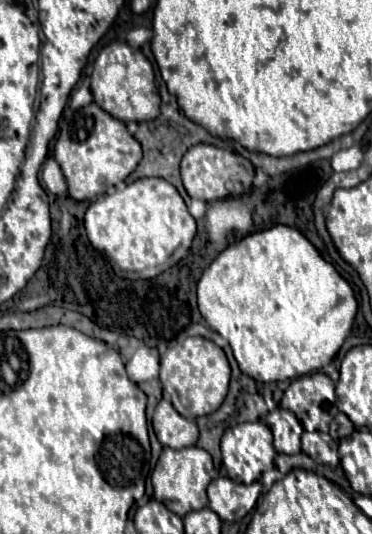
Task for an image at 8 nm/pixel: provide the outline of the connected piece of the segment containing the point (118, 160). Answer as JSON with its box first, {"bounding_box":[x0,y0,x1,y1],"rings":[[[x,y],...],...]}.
{"bounding_box":[53,104,141,200],"rings":[[[89,104],[71,114],[63,114],[53,148],[53,158],[63,170],[69,194],[75,200],[93,200],[103,192],[105,182],[125,180],[137,168],[141,160],[141,146],[127,132],[123,122],[101,110],[97,104]]]}

